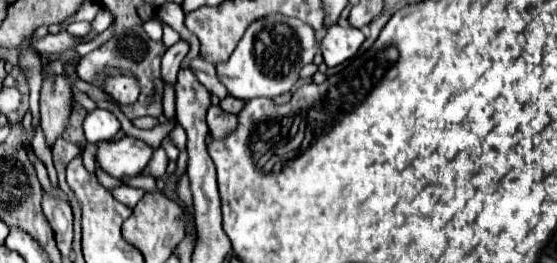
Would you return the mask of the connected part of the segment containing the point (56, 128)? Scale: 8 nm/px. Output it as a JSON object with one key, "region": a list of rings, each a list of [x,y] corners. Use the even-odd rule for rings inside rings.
{"region":[[[64,75],[56,79],[44,79],[40,95],[40,115],[48,147],[52,147],[54,141],[62,135],[72,111],[72,101],[72,87]]]}

